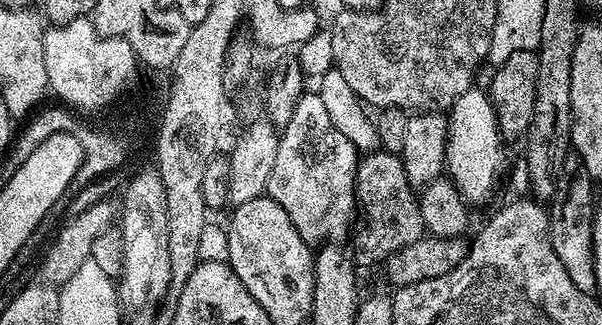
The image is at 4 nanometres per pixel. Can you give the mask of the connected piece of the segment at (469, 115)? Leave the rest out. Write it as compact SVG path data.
M470 88L455 100L448 111L449 135L445 138L445 170L447 177L466 203L485 202L493 194L501 173L505 170L506 143L497 127L497 117L488 93Z

